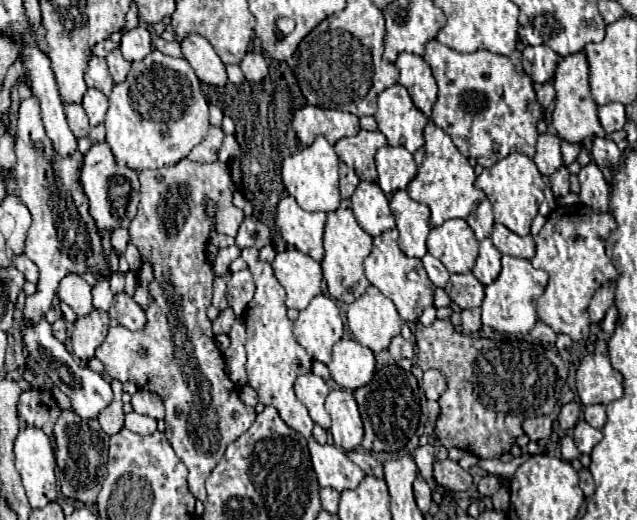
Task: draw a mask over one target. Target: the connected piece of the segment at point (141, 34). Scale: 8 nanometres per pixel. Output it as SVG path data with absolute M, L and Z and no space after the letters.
M136 26L122 34L120 50L128 62L142 60L146 54L152 52L152 34L146 26Z

